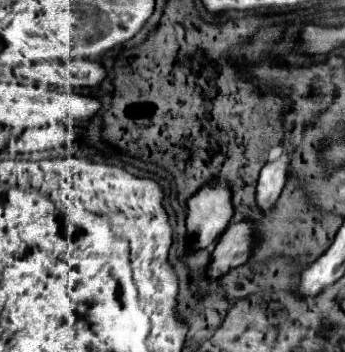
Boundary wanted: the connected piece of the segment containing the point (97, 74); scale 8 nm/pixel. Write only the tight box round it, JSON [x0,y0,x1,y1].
[48,59,106,87]

